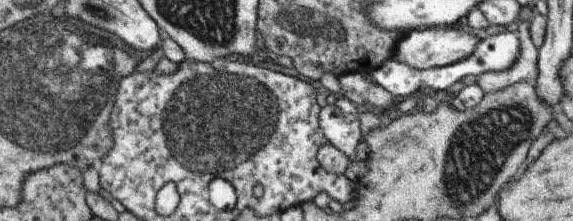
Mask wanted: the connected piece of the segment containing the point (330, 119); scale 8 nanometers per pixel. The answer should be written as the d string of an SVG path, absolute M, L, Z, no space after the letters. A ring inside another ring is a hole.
M338 94L335 103L320 110L319 124L328 143L348 155L350 161L359 160L356 158L356 147L364 139L361 115L350 99Z

